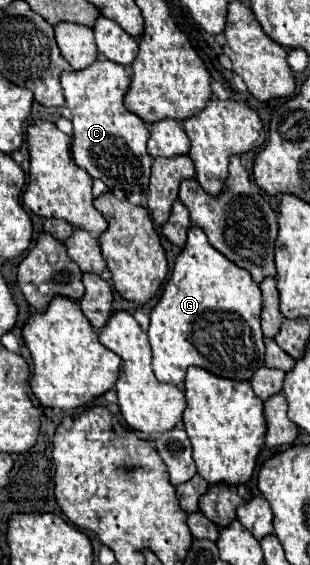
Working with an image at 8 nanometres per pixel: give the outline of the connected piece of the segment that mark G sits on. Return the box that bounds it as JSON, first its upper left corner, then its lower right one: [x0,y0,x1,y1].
[149,225,263,385]

